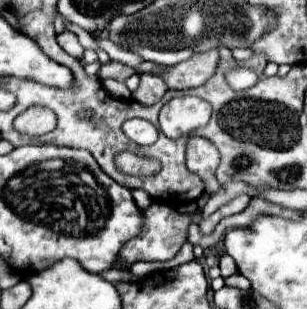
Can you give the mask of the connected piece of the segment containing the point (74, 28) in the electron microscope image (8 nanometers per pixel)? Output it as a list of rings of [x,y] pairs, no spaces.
[[[63,18],[64,26],[67,30],[70,30],[79,36],[79,42],[84,47],[84,49],[93,49],[97,51],[99,49],[98,44],[92,37],[92,35],[86,30],[80,28],[79,26],[68,22],[65,18]]]

